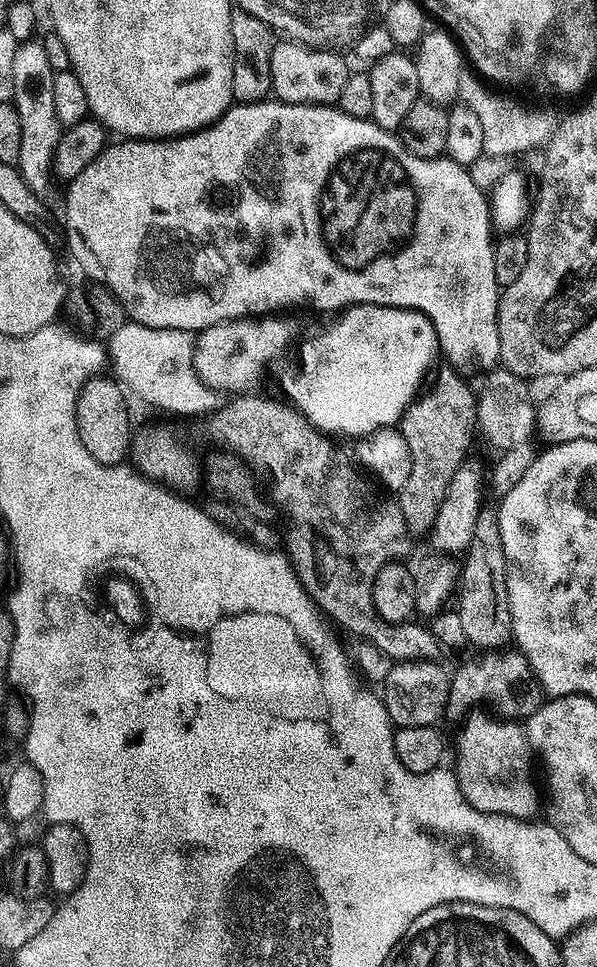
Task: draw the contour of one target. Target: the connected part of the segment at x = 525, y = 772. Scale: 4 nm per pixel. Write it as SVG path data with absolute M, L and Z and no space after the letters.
M476 710L464 724L464 730L456 742L456 765L454 771L456 780L460 783L464 797L468 799L479 812L514 816L520 819L535 817L535 812L542 808L542 796L536 793L536 784L532 781L532 764L534 768L534 753L528 747L527 731L519 723L511 720L487 716L487 711Z

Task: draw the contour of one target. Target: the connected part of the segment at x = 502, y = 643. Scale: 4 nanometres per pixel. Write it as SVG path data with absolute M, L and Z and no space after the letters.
M488 506L481 507L478 522L474 522L474 538L470 538L463 553L464 568L458 572L458 611L471 647L479 650L504 650L513 643L510 602L508 601L508 563L502 550L500 517Z

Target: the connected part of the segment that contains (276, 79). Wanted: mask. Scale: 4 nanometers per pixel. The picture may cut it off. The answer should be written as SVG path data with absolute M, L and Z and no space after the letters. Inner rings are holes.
M289 38L289 40L284 40L281 42L273 43L272 53L270 54L270 74L272 75L272 92L274 93L275 99L285 103L285 104L323 104L325 106L332 106L339 101L340 95L342 94L342 86L346 86L346 78L350 75L350 67L339 56L336 52L328 52L332 50L325 50L320 46L309 46L304 42L297 42L295 39Z

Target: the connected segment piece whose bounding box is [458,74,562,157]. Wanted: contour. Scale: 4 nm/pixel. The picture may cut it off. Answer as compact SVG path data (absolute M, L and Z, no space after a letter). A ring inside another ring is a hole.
M466 74L458 84L459 101L469 106L470 110L481 119L485 155L506 156L547 145L554 132L558 130L562 119L561 113L558 114L552 108L536 108L532 112L522 103L502 94L497 95L488 87L490 86L487 83L472 74Z

